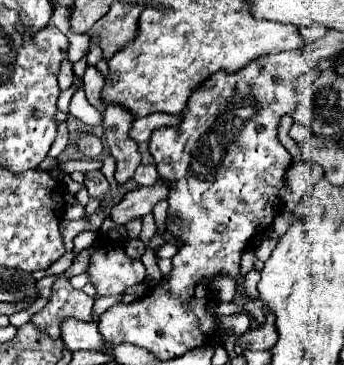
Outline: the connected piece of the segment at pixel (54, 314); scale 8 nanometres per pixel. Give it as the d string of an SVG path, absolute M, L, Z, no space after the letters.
M59 274L55 278L55 284L51 286L47 306L41 312L37 312L31 320L45 334L57 338L63 318L91 318L91 308L93 298L87 296L83 290L75 290L69 284L69 278L65 274Z

